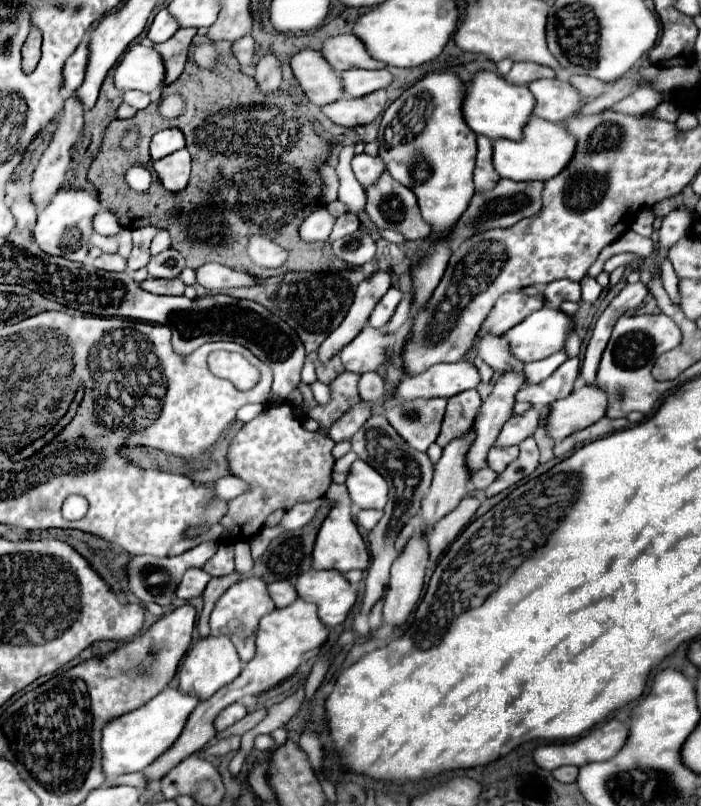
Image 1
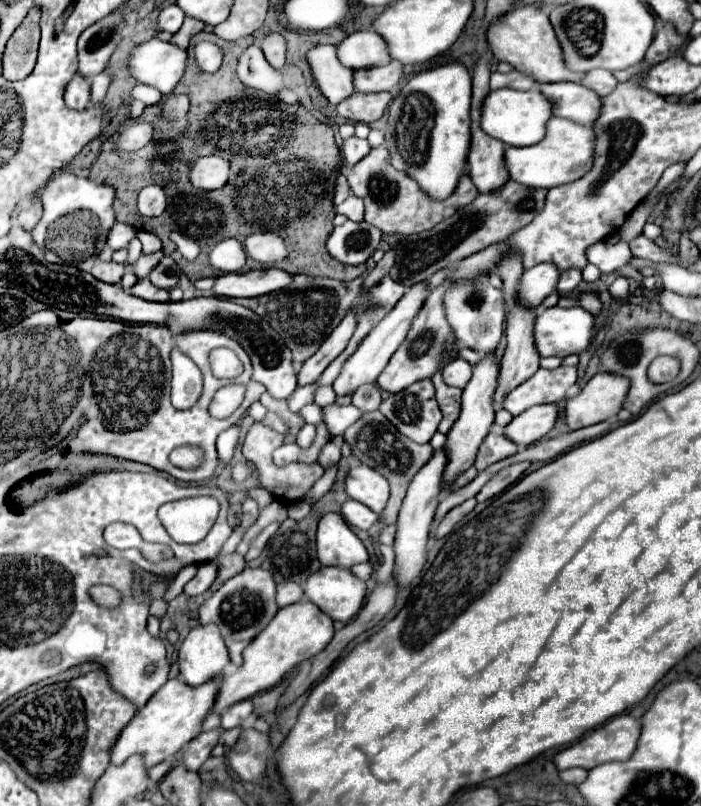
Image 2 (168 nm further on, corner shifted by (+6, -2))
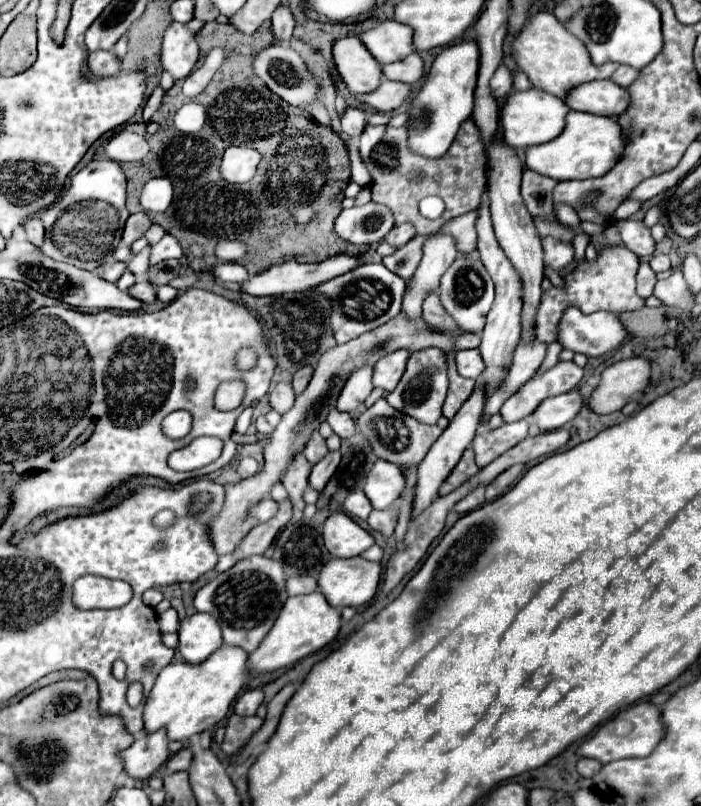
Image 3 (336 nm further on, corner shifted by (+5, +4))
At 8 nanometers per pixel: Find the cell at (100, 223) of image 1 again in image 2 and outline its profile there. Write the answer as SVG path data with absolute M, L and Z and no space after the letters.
M118 223L112 227L112 233L108 233L108 245L116 251L116 249L124 249L128 247L128 243L136 237L136 229L124 223Z

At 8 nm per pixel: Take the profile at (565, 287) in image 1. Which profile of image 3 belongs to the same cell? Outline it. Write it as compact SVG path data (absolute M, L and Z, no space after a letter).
M575 235L573 249L575 249L575 261L585 259L585 247L589 245L589 235Z

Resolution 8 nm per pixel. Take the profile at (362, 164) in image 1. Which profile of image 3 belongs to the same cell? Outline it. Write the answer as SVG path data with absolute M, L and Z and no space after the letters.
M347 107L345 113L341 115L341 127L347 135L359 137L365 129L365 111L357 107Z

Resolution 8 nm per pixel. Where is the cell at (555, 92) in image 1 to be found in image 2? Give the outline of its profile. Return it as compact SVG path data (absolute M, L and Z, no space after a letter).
M546 83L540 91L554 103L554 115L592 125L600 115L600 97L582 83Z

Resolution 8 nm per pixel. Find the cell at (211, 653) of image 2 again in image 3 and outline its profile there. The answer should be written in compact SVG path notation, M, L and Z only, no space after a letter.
M195 613L181 621L179 627L179 651L191 665L199 665L211 653L223 645L221 629L209 613Z

